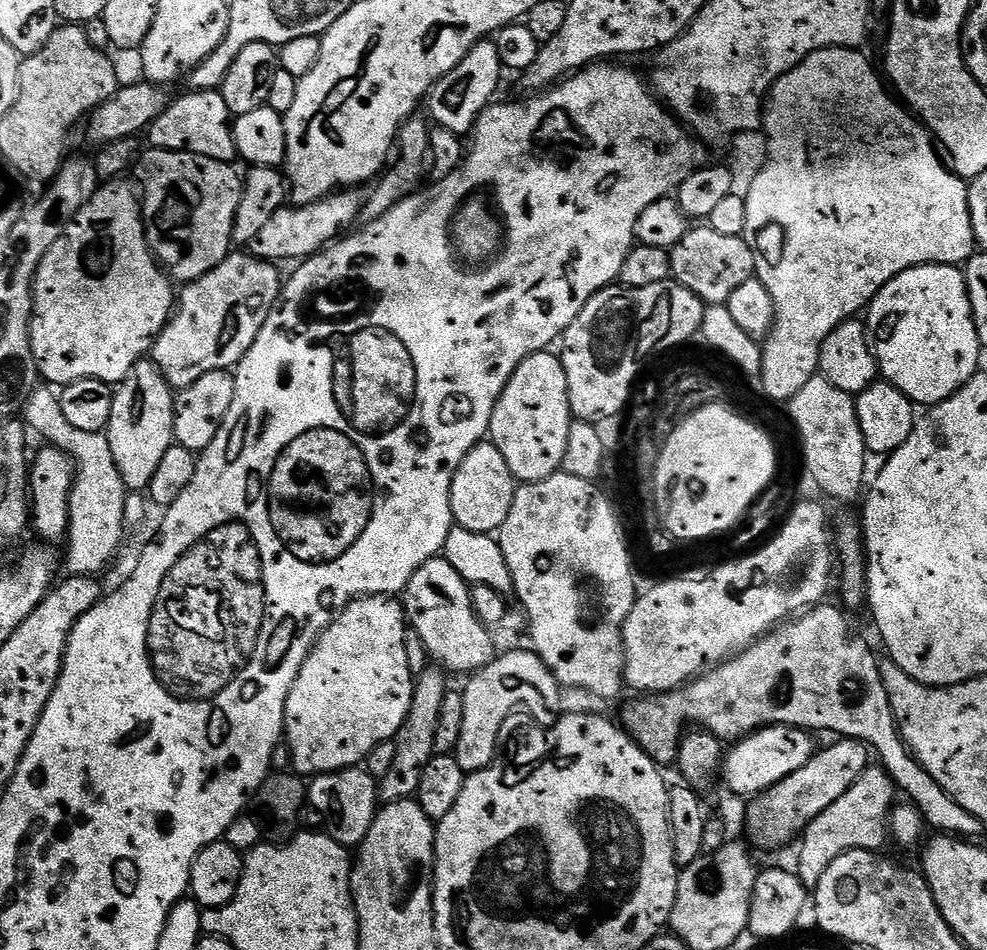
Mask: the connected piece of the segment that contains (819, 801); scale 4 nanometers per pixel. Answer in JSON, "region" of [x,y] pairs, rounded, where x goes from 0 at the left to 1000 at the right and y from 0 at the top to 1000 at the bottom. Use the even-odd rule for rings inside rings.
{"region":[[[848,778],[840,787],[832,786],[813,811],[804,811],[800,819],[792,819],[784,827],[770,835],[758,851],[758,880],[763,889],[770,893],[790,893],[807,883],[821,864],[829,861],[837,848],[845,848],[865,823],[881,806],[881,788],[872,779]]]}

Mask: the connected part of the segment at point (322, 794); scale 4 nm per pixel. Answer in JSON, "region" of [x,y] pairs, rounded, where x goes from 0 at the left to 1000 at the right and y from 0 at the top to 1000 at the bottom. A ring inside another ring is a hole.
{"region":[[[365,806],[348,808],[344,813],[325,813],[311,826],[310,842],[314,851],[328,862],[331,879],[338,881],[348,893],[357,895],[369,885],[371,878],[375,878],[375,869],[383,854],[383,821]]]}

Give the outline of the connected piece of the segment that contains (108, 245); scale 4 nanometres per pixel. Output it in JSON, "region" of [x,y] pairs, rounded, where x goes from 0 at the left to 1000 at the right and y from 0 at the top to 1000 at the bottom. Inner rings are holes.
{"region":[[[105,192],[98,197],[97,202],[83,217],[83,221],[79,221],[76,229],[69,235],[63,251],[59,251],[59,255],[55,255],[55,259],[51,259],[51,263],[45,268],[36,285],[36,294],[32,301],[30,360],[32,361],[32,372],[36,378],[37,393],[50,405],[64,406],[80,400],[102,400],[104,404],[121,406],[133,394],[135,385],[153,372],[155,358],[162,353],[162,348],[170,342],[170,338],[176,332],[176,307],[174,312],[176,299],[170,287],[160,277],[158,271],[154,268],[153,261],[150,260],[150,249],[146,246],[143,207],[139,205],[136,198],[136,203],[134,203],[132,195],[122,193],[126,192]]]}

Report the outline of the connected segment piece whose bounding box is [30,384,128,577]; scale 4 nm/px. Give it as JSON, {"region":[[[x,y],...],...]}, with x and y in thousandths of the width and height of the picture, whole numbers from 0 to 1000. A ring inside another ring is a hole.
{"region":[[[50,405],[39,406],[32,413],[31,429],[31,454],[43,459],[48,468],[63,473],[73,481],[77,494],[67,565],[68,603],[74,606],[97,606],[121,579],[128,557],[127,524],[130,517],[117,489],[110,463],[106,456],[76,452],[63,434],[60,416]]]}

